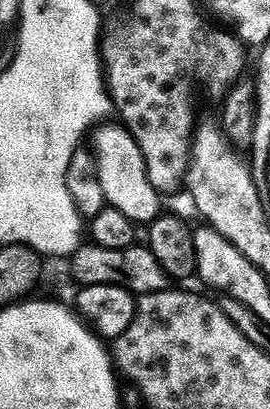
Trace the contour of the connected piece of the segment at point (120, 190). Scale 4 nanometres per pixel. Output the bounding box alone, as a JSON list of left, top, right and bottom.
[94,121,161,225]

